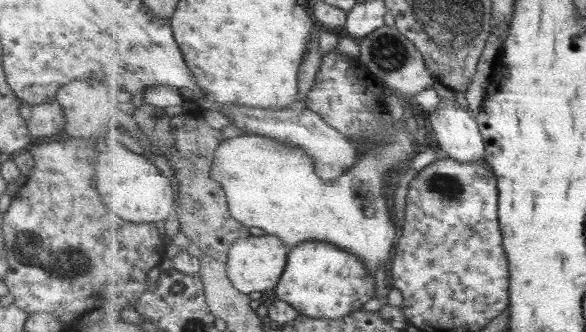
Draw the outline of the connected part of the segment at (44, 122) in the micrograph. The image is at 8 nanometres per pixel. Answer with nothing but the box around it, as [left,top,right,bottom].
[26,102,65,140]

